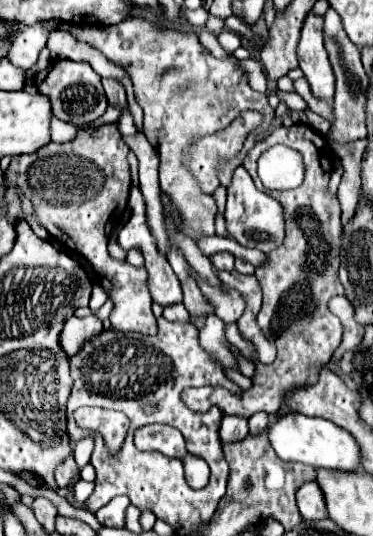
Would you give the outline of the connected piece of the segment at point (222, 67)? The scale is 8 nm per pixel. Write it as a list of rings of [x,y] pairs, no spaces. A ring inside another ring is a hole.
[[[128,17],[122,23],[110,27],[74,25],[72,35],[78,41],[90,43],[92,47],[100,49],[110,61],[128,71],[134,83],[136,101],[146,113],[144,135],[148,137],[148,141],[152,143],[152,147],[158,151],[160,157],[160,189],[170,197],[174,209],[178,211],[182,221],[180,229],[192,239],[202,235],[214,235],[214,215],[216,215],[214,197],[204,195],[198,189],[194,177],[184,167],[182,151],[196,137],[222,131],[234,119],[238,119],[242,111],[252,107],[258,109],[264,116],[260,126],[248,135],[246,145],[234,159],[228,159],[218,167],[220,183],[228,185],[232,171],[238,165],[242,165],[242,159],[255,146],[257,137],[269,128],[259,136],[257,140],[259,143],[277,126],[282,125],[282,119],[275,116],[275,110],[268,105],[268,97],[250,89],[234,57],[214,59],[212,55],[202,55],[202,45],[196,33],[158,29],[142,17]]]

